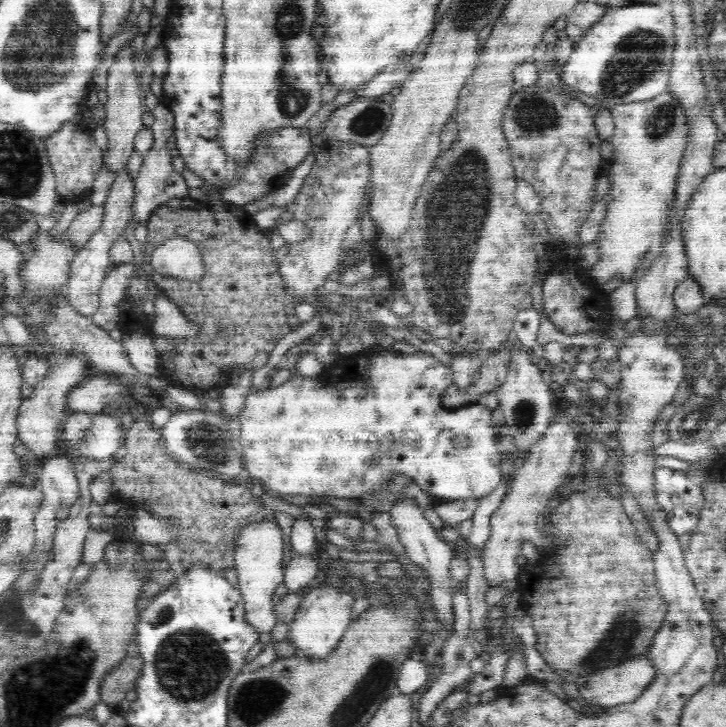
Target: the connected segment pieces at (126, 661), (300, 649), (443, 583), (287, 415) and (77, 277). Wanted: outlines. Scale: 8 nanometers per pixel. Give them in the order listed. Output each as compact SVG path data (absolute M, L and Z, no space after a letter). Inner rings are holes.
M140 654L137 656L127 655L115 667L112 667L100 684L101 701L106 704L116 704L126 698L126 694L134 691L138 682L138 676L142 672L144 661Z
M321 584L314 589L306 589L303 592L299 610L294 619L289 623L290 631L288 643L296 649L297 656L304 658L328 658L337 650L337 645L342 641L350 621L350 609L356 600L356 594L350 591L338 591L336 587Z
M398 498L388 514L394 523L394 529L398 531L398 539L404 546L404 554L410 561L422 568L425 578L430 582L429 596L433 602L434 613L444 624L453 624L452 601L454 593L452 586L455 587L459 583L452 580L449 569L452 559L456 556L452 553L452 548L448 546L447 542L440 537L437 529L433 528L425 518L424 513L414 499Z
M379 346L373 349L364 349L363 351L352 355L350 362L344 362L342 366L333 366L330 370L325 370L320 375L314 377L294 376L285 383L270 389L265 385L260 387L256 393L250 393L244 401L244 406L240 410L236 421L241 424L240 433L236 435L236 441L246 463L245 469L249 475L261 480L262 484L268 486L269 490L278 495L294 496L321 496L326 500L340 498L362 498L368 492L375 491L383 487L395 474L406 474L418 484L418 487L424 492L432 494L434 499L439 502L466 500L470 498L482 499L501 484L502 471L501 456L497 448L497 442L494 435L494 423L492 422L492 411L472 402L458 408L446 408L440 401L441 392L444 392L448 386L453 384L451 381L452 369L448 359L438 352L417 352L413 354L384 350ZM456 436L466 436L469 440L466 448L466 456L452 456L452 438Z
M127 170L118 171L112 188L108 190L102 224L98 227L98 230L95 230L88 242L78 249L78 254L74 256L72 264L70 264L70 280L63 289L70 307L80 316L88 318L99 308L99 292L106 276L106 270L113 267L110 260L110 248L118 237L123 236L122 233L126 224L132 216L132 202L134 202L134 181L130 179Z

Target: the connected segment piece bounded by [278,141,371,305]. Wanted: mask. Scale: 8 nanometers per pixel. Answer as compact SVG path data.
M337 141L326 145L317 154L314 165L305 177L294 202L287 204L287 215L299 220L310 230L306 240L289 243L288 253L278 262L280 276L286 283L285 290L288 290L293 296L295 305L302 304L302 302L313 304L314 300L318 298L318 288L324 284L330 273L338 268L342 240L346 238L346 230L352 226L352 222L356 218L361 216L359 210L362 207L362 200L370 187L370 168L370 150L366 146L346 141Z

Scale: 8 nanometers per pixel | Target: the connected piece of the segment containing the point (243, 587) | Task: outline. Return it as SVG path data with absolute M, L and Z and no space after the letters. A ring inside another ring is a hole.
M274 520L253 523L243 527L241 534L234 540L236 546L235 569L238 575L239 591L244 601L244 616L246 622L256 629L256 633L270 633L276 624L274 605L276 595L274 590L284 583L284 538L280 526Z

